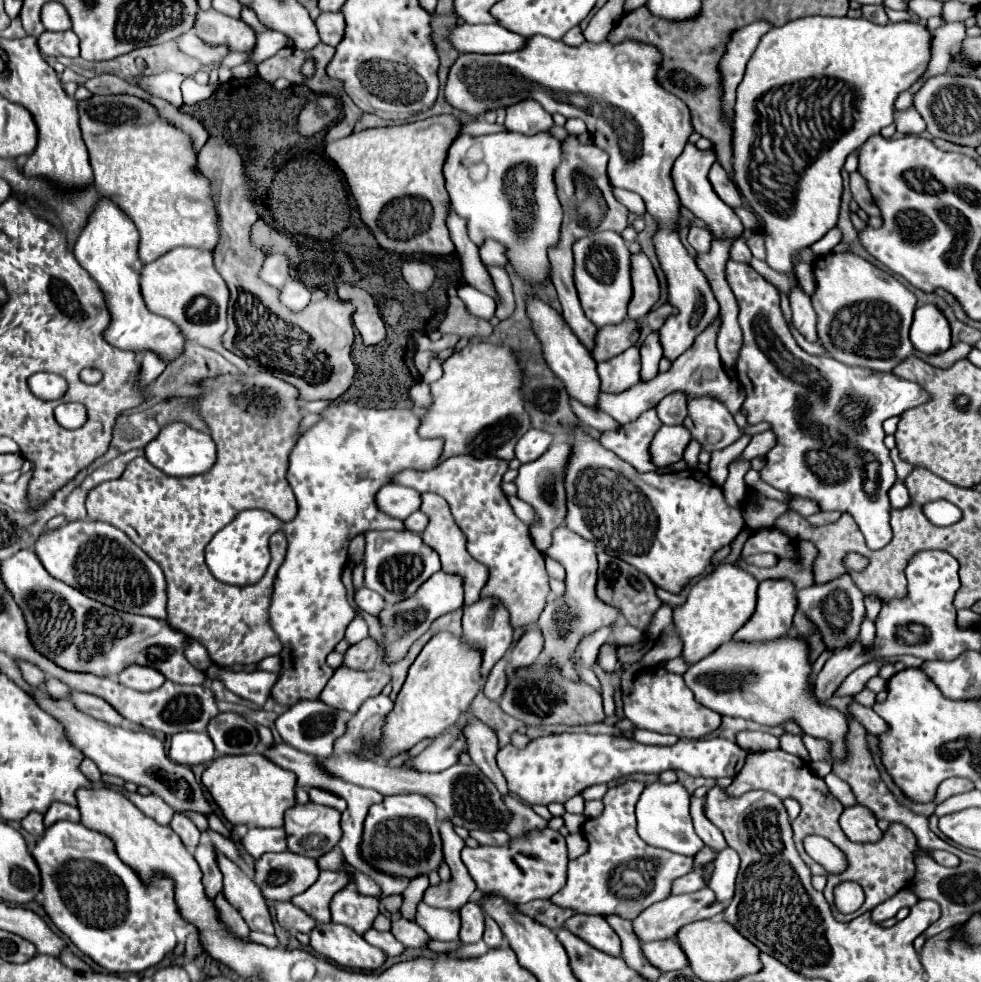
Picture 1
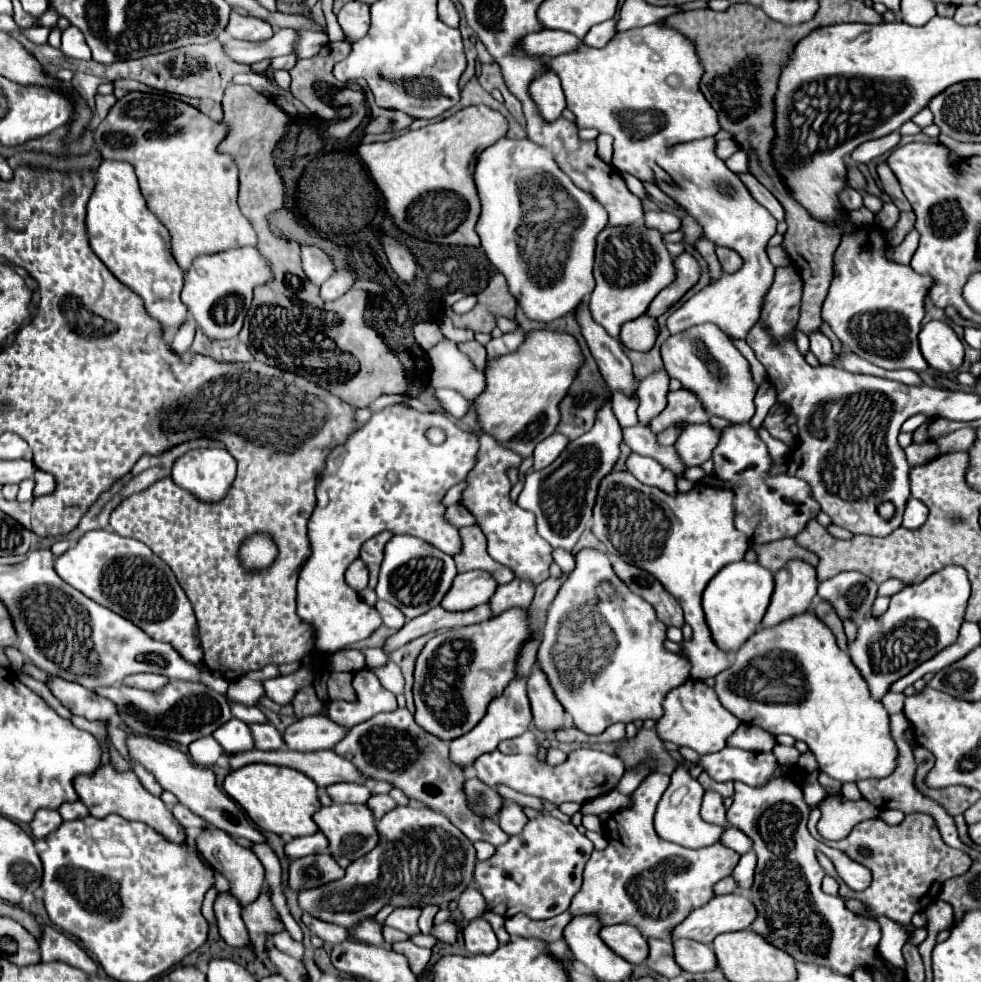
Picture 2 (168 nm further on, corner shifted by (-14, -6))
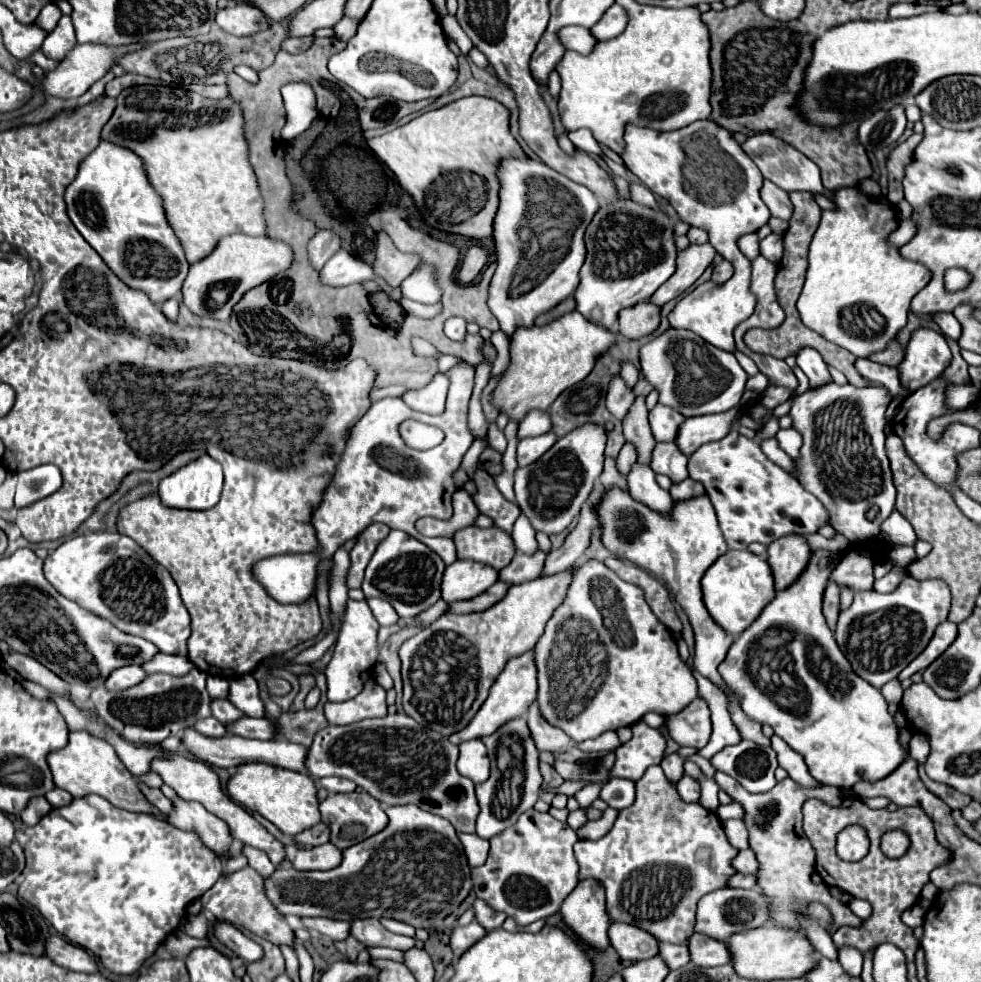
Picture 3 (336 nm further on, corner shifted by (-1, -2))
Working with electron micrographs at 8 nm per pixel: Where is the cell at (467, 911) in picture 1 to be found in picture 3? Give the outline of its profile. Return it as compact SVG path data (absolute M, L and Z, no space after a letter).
M471 922L469 926L457 926L453 930L453 934L451 934L451 950L453 950L453 954L459 958L465 950L469 950L485 934L487 934L487 930L477 922Z

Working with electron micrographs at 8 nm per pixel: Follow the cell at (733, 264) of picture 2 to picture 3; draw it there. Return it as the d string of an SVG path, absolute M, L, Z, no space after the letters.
M721 260L719 264L715 264L711 280L713 280L715 284L725 284L725 282L731 278L731 274L733 274L733 266L731 266L727 260Z

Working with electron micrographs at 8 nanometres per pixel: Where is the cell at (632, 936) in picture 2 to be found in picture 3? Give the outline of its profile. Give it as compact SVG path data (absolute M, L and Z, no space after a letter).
M613 922L609 928L609 938L611 938L611 946L619 952L621 960L637 962L657 956L657 944L659 944L657 938L653 938L653 934L637 926Z

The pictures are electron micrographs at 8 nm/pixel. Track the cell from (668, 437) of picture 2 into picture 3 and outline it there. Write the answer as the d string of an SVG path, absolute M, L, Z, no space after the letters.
M625 444L625 446L621 448L617 460L615 460L615 462L617 462L617 472L619 472L621 476L627 476L629 470L631 470L631 466L635 464L635 460L637 460L637 454L635 454L633 444Z

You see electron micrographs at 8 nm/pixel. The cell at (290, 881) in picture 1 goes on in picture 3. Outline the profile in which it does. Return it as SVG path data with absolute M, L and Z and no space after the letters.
M321 844L313 848L299 850L293 858L293 868L297 870L331 870L341 864L341 852L331 844Z

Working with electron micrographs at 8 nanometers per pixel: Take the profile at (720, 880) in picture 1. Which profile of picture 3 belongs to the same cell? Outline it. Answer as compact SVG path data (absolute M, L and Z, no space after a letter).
M741 850L737 858L733 860L733 868L743 874L755 874L757 872L757 858L753 850Z

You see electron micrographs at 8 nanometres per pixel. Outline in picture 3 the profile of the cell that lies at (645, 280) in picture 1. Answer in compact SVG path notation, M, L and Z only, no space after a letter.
M691 244L687 250L679 252L677 272L665 284L661 284L649 300L655 302L657 306L663 306L669 300L681 296L705 272L705 268L711 266L715 254L717 252L713 250L711 244L703 244L703 246Z

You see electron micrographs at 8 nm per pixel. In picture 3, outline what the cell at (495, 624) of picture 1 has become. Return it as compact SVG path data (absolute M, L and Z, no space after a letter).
M539 550L535 554L523 554L517 552L511 560L509 566L505 566L505 570L499 572L499 578L503 582L513 582L513 584L521 584L525 580L535 580L539 578L539 574L543 572L543 562L547 558L547 552Z

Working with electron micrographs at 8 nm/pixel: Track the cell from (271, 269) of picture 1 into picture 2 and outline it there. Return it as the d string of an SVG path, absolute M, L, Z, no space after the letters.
M304 246L302 248L302 270L314 286L320 286L326 278L334 274L334 264L332 260L316 246Z

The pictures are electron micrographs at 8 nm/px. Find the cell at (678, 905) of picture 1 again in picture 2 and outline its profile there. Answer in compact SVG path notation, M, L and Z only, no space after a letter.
M726 894L714 896L706 906L692 910L674 930L672 938L690 938L710 944L722 932L748 928L756 918L756 910L746 896Z

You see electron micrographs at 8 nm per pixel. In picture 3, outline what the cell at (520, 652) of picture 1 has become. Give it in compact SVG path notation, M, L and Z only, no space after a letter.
M533 702L529 706L527 722L529 722L529 730L531 730L531 736L535 740L537 750L541 750L541 752L547 750L547 752L555 754L555 752L567 752L575 746L575 742L563 730L559 730L543 720L543 716L539 714L537 702Z

